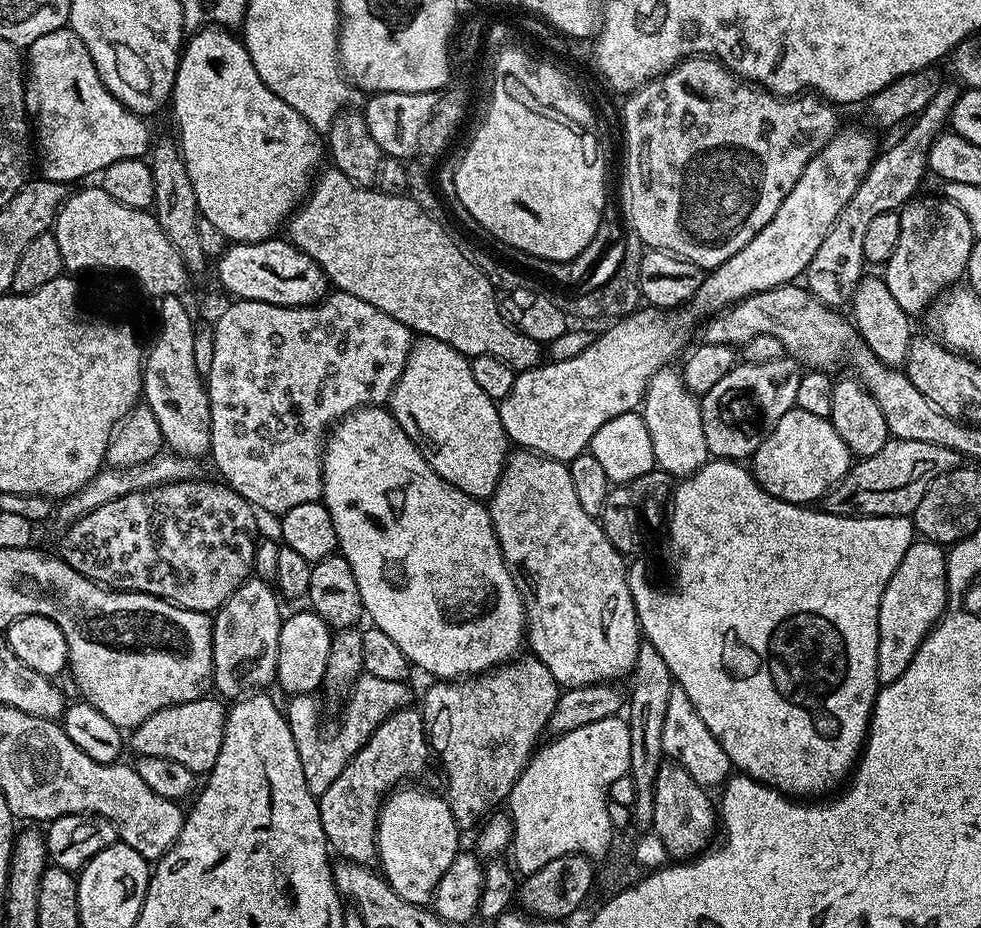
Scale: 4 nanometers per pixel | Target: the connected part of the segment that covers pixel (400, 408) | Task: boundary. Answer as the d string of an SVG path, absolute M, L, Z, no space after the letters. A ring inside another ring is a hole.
M426 336L417 339L399 380L392 387L390 411L398 426L406 430L414 446L418 446L429 466L446 478L446 482L458 486L458 490L471 496L491 497L510 455L510 441L504 433L497 401L491 400L478 386L478 382L474 382L469 357L454 350L454 346L446 346L446 342L438 342L438 338Z

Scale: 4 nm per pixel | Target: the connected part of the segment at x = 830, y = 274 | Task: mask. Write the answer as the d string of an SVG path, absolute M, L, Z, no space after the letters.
M955 83L947 84L937 88L934 98L930 98L920 115L903 129L905 132L901 134L900 140L894 141L885 152L883 149L872 161L866 178L862 178L858 190L854 190L854 198L850 198L850 202L842 206L842 214L834 218L834 226L830 226L826 238L822 238L822 246L818 246L814 258L810 258L806 287L827 308L843 309L843 304L845 307L851 301L857 282L865 275L866 261L862 246L866 230L870 226L870 218L895 212L917 195L916 187L923 182L928 172L928 148L945 131L952 115L952 107L956 105L961 93Z

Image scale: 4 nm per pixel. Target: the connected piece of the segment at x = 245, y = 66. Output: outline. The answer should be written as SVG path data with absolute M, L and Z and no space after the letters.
M216 27L199 29L193 35L196 37L183 45L170 109L176 115L176 128L180 131L178 147L184 155L186 174L190 174L190 182L194 182L194 198L198 198L201 217L212 223L225 241L253 244L273 239L309 195L310 185L321 167L322 140L294 106L286 106L286 102L258 78L258 70L254 70L243 39L236 37L235 40L226 29Z

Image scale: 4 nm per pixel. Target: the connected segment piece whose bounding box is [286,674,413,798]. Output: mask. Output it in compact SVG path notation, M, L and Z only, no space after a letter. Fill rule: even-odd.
M362 674L354 681L347 693L348 705L340 716L340 725L327 736L320 725L320 708L316 705L316 696L293 696L286 704L288 725L294 734L294 742L298 746L298 758L302 758L302 774L306 774L306 786L312 795L319 798L326 790L330 790L330 782L346 770L346 766L366 746L366 742L378 730L378 726L392 712L399 708L407 708L413 703L411 683L399 680L390 682L386 678L374 678Z

